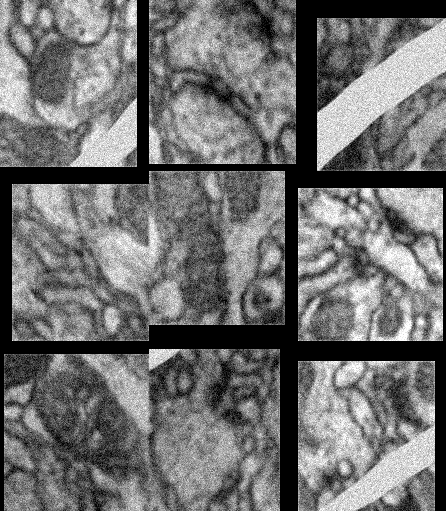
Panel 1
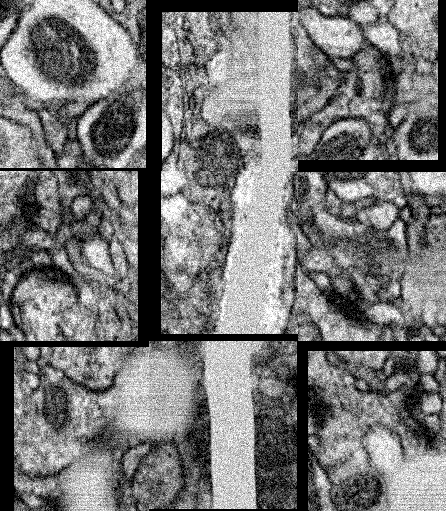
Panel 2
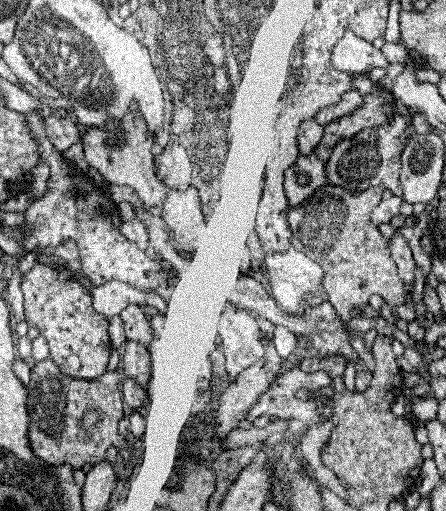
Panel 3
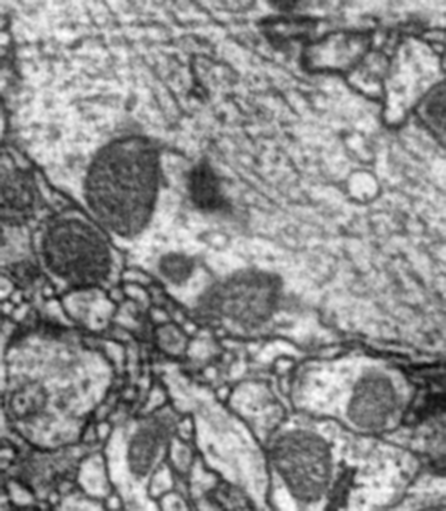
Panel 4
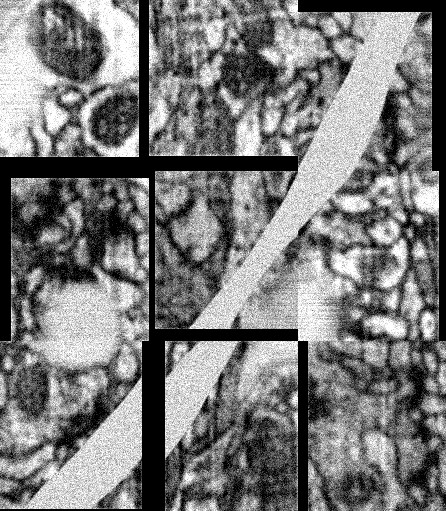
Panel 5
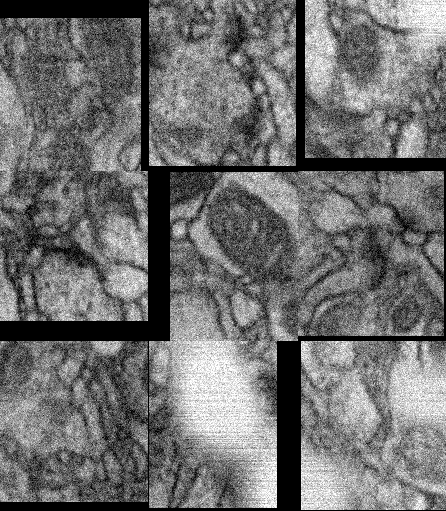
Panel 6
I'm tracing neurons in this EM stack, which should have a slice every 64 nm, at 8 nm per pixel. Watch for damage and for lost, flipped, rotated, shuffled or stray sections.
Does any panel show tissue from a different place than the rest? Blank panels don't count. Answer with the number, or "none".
4

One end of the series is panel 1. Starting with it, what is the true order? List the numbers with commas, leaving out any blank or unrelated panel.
1, 3, 6, 5, 2

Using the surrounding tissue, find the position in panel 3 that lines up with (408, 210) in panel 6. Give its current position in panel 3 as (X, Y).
(419, 48)

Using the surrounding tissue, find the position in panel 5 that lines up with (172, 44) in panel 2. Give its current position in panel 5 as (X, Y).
(171, 13)

